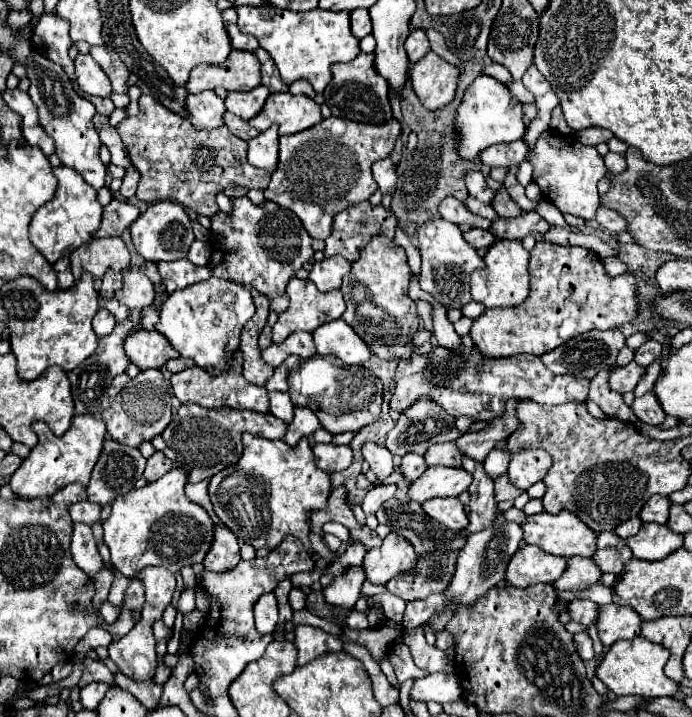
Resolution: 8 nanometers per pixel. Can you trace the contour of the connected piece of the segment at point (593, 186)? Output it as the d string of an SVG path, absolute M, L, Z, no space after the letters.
M543 132L529 160L533 164L533 182L539 184L543 198L553 202L561 212L569 212L585 220L595 218L599 208L597 182L607 174L607 168L593 146L585 146L579 140L567 140L555 132Z

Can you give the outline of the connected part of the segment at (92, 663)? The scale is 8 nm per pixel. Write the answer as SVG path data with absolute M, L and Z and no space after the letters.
M87 656L83 660L83 674L81 674L81 680L79 680L77 686L83 688L83 686L87 686L89 682L95 682L95 680L101 680L105 684L113 684L113 674L105 668L105 664Z

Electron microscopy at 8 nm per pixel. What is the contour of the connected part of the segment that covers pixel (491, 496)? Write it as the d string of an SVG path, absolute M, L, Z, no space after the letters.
M463 456L463 468L473 472L473 484L469 488L471 492L471 514L469 514L469 526L463 532L477 532L487 528L495 520L497 512L497 502L495 502L495 492L493 492L493 478L485 472L483 462L477 462L469 456Z

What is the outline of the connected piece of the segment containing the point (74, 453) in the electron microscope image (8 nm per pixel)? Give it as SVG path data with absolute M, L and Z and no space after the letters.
M77 414L73 416L71 428L63 436L55 436L45 422L35 422L33 430L37 432L39 442L11 476L9 486L13 488L13 492L17 492L25 500L41 498L47 502L51 494L55 494L59 488L65 488L71 482L79 482L87 486L93 466L99 460L103 442L107 438L105 424L91 414Z

